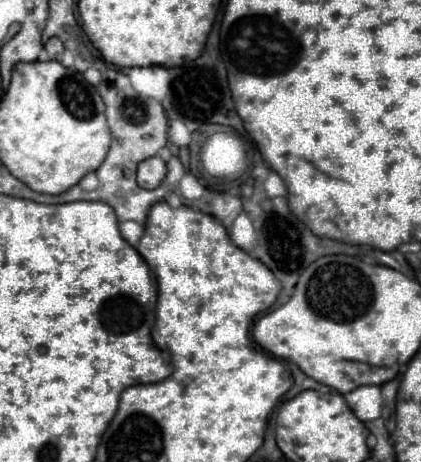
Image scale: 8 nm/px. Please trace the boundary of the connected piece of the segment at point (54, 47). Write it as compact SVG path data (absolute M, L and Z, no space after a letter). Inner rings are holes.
M51 37L47 43L45 43L45 51L49 53L49 59L55 59L55 61L61 61L61 55L63 55L63 43L57 39L57 37Z

